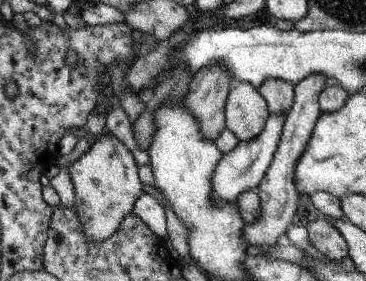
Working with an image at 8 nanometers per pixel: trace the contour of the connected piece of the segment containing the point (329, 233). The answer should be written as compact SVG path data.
M320 215L306 227L311 244L325 259L339 261L348 256L349 246L343 235L323 216Z

